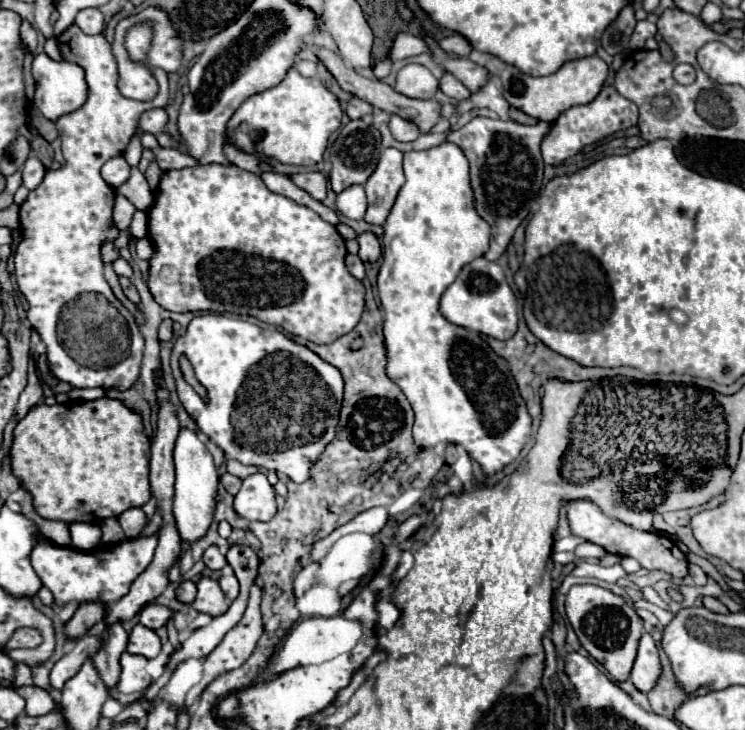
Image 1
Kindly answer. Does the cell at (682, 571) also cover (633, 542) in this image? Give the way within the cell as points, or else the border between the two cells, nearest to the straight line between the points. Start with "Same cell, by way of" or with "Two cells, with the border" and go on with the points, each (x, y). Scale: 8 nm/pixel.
Same cell, by way of (658, 554)

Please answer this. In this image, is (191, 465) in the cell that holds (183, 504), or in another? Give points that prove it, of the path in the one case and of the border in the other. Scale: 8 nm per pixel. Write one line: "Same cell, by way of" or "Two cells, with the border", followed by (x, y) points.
Same cell, by way of (188, 485)

